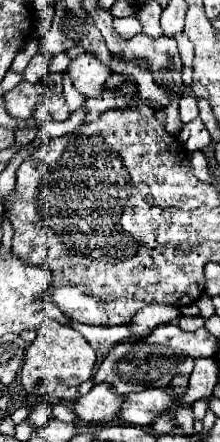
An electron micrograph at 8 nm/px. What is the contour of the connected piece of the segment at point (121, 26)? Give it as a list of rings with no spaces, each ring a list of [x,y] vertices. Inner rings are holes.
[[[135,16],[133,18],[115,18],[115,30],[121,36],[135,36],[141,32],[141,24]]]

